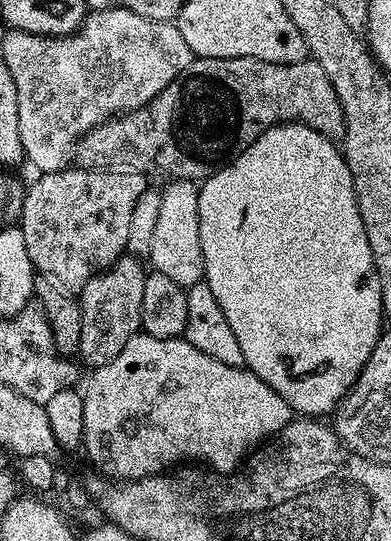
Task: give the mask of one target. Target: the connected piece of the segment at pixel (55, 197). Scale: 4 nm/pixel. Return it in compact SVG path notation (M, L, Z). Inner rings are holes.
M74 165L65 171L53 171L47 175L39 174L37 178L38 180L31 187L29 184L25 188L22 196L22 218L20 220L20 228L28 249L28 257L31 258L31 265L37 274L46 275L62 287L81 289L99 271L108 270L113 263L122 258L128 245L128 225L132 222L132 209L136 209L136 201L140 201L140 193L144 193L148 189L147 176L141 171L100 171Z

